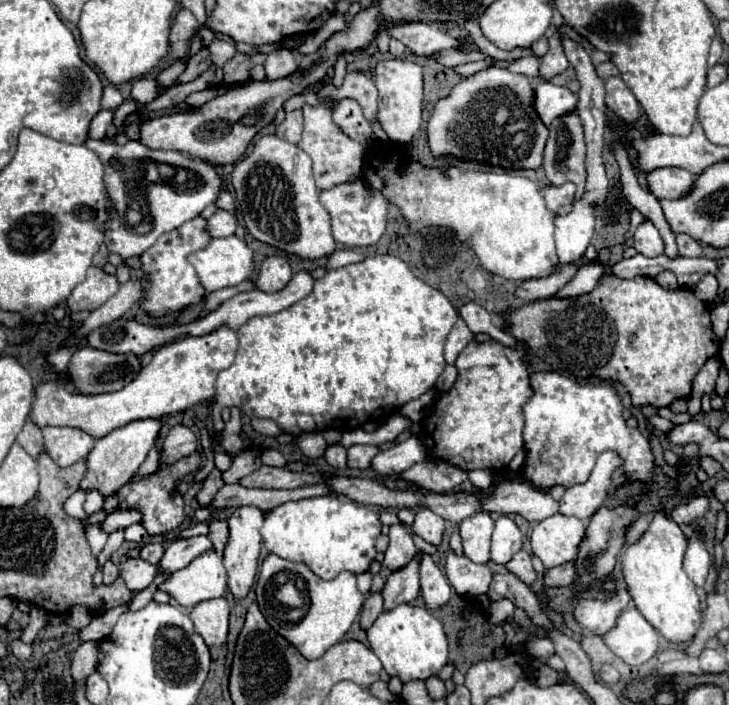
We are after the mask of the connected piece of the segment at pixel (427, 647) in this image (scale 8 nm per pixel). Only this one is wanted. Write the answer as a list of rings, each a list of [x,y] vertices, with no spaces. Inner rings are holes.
[[[409,603],[381,613],[373,627],[367,629],[367,639],[389,677],[399,677],[403,683],[427,681],[431,675],[437,675],[449,655],[443,625],[427,609]]]

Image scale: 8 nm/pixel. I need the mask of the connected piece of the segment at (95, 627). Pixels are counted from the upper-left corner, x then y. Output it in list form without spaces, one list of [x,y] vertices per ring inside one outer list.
[[[121,605],[121,607],[115,607],[115,609],[105,611],[103,615],[93,617],[93,621],[91,621],[85,629],[81,629],[81,633],[79,633],[81,641],[91,641],[91,639],[93,639],[93,641],[99,641],[99,639],[103,639],[105,635],[109,635],[109,631],[113,629],[115,621],[117,621],[119,615],[125,613],[125,611],[127,611],[127,605]]]

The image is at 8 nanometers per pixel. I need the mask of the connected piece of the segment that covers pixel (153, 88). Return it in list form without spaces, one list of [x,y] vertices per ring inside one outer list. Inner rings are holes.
[[[141,78],[136,80],[135,85],[133,85],[133,99],[147,104],[159,97],[166,89],[159,87],[155,79]]]

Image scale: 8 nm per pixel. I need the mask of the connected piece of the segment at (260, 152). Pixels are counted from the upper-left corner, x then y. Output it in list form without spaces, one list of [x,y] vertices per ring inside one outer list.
[[[275,135],[261,137],[253,151],[235,165],[233,187],[245,227],[257,241],[269,243],[303,259],[319,259],[335,251],[331,215],[319,201],[311,159],[297,145]]]

